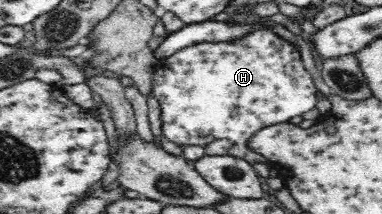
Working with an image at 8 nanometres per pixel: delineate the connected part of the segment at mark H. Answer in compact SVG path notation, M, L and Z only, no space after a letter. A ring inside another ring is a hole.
M259 29L251 35L247 35L241 41L235 43L199 43L199 45L191 45L181 49L171 55L158 61L153 75L153 92L155 99L161 104L162 120L163 120L163 136L167 140L176 144L199 144L205 147L209 142L216 139L227 138L233 144L245 144L247 140L253 137L253 133L257 133L263 127L271 125L287 123L295 116L303 116L306 111L315 111L317 105L317 92L312 75L304 66L300 51L286 40L274 34L269 29Z

